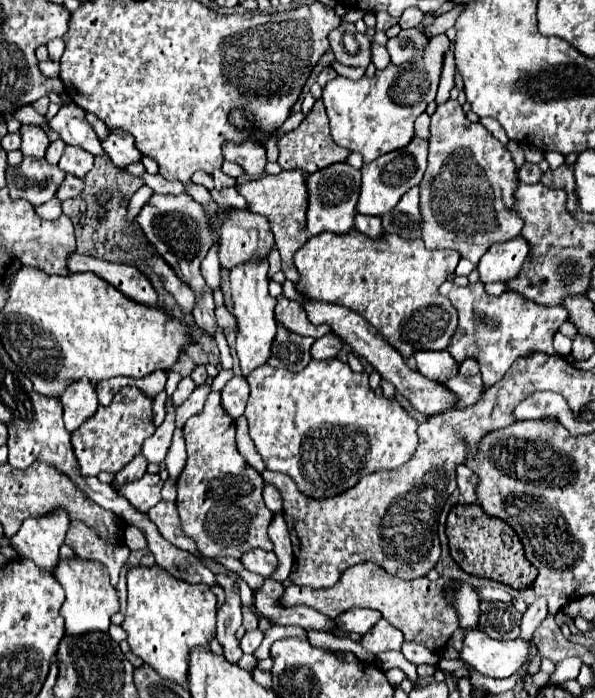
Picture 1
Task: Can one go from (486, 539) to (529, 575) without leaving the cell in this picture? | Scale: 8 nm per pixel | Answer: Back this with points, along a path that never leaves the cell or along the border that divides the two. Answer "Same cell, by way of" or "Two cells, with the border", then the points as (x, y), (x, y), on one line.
Same cell, by way of (520, 562)

